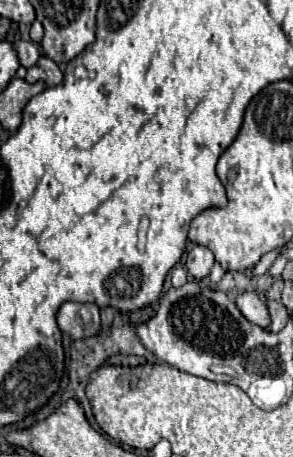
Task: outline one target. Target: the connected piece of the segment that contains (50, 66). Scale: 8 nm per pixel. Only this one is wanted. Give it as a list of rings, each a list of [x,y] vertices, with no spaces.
[[[41,56],[39,62],[27,70],[25,80],[29,84],[43,80],[47,86],[57,86],[57,84],[63,82],[63,72],[59,70],[59,66],[53,60],[49,60],[47,56]]]

